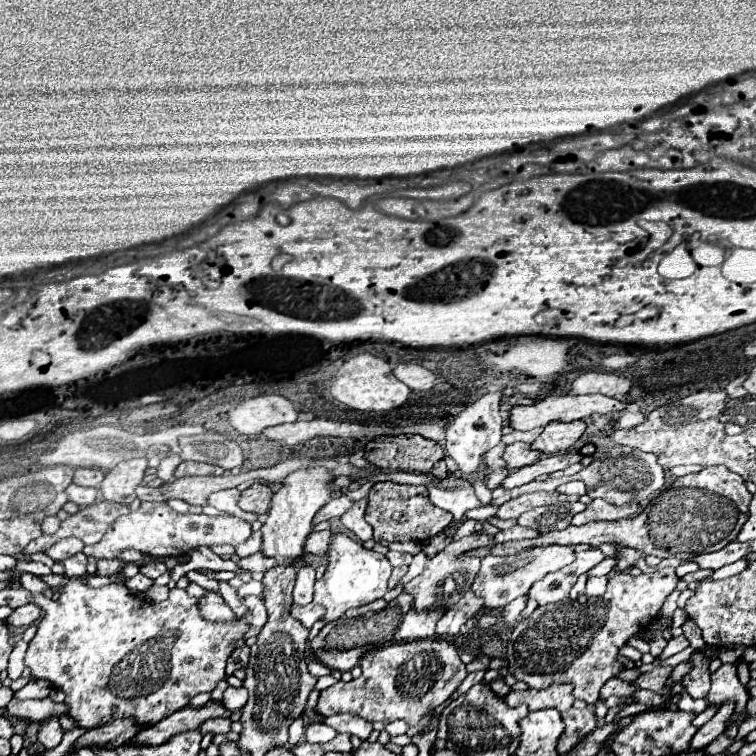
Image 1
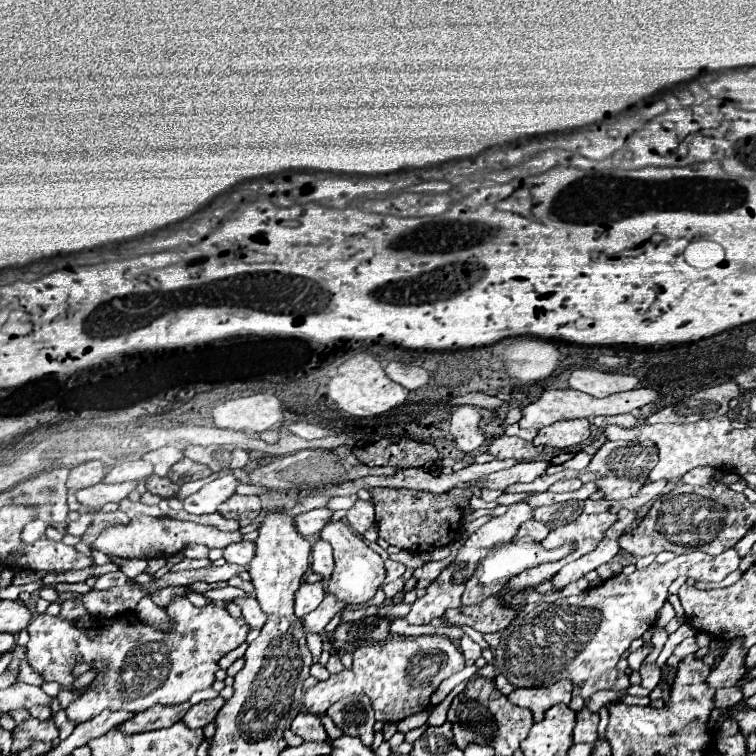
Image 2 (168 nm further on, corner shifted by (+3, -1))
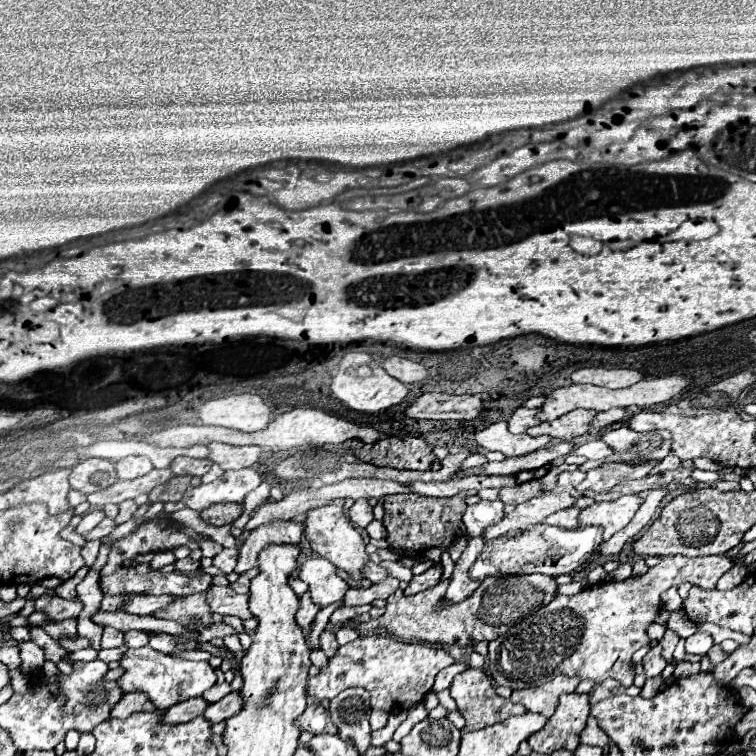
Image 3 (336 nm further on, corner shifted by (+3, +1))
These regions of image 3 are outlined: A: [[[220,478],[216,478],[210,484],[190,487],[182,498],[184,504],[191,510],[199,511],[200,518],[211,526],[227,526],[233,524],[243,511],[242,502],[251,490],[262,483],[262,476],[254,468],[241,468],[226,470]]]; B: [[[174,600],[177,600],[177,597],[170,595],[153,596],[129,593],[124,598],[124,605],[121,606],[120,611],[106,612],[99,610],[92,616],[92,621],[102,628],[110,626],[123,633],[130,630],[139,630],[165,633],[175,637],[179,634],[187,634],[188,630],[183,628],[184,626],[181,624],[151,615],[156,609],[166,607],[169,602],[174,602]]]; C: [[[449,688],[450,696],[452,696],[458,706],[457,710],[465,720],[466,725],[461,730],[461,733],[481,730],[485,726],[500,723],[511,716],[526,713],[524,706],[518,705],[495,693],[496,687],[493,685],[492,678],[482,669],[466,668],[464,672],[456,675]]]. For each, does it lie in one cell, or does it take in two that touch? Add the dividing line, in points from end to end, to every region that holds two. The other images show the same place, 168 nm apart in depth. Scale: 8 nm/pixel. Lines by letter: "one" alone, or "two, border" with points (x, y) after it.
A: two, border (241, 505), (235, 502), (219, 502), (198, 510)
B: two, border (120, 611), (135, 613), (150, 615)
C: one

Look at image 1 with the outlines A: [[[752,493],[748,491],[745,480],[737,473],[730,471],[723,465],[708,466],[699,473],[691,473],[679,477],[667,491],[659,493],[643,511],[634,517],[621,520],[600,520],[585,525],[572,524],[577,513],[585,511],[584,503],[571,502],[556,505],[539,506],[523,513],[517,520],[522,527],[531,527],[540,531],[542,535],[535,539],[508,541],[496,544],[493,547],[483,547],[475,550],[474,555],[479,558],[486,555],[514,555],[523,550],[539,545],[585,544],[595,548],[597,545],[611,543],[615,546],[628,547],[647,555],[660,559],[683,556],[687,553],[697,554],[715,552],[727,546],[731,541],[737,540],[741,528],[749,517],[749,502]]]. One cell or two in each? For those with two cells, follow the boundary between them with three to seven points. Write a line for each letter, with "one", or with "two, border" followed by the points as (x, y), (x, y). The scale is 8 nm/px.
A: two, border (571, 524), (560, 530), (550, 530), (541, 533)

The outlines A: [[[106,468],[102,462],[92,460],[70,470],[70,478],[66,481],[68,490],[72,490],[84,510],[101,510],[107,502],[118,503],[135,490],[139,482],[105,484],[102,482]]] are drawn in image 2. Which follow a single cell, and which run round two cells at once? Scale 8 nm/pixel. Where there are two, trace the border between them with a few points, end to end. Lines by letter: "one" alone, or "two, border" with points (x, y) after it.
A: two, border (101, 482), (99, 481), (73, 491)

